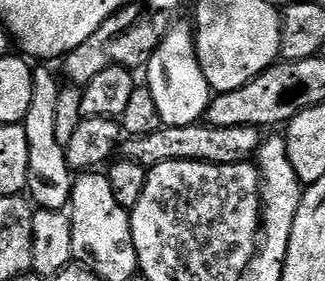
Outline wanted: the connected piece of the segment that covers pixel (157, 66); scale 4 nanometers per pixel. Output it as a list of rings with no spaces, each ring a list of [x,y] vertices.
[[[175,24],[173,29],[160,43],[160,47],[150,56],[145,66],[145,84],[152,91],[152,99],[156,99],[156,108],[160,111],[163,125],[172,127],[188,127],[197,125],[206,116],[206,108],[210,106],[212,90],[208,79],[200,71],[196,47],[194,46],[194,31],[189,24]]]

